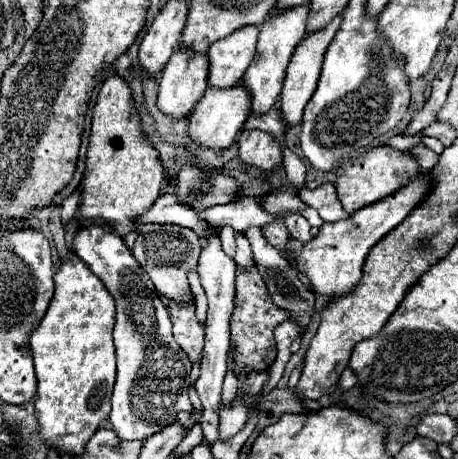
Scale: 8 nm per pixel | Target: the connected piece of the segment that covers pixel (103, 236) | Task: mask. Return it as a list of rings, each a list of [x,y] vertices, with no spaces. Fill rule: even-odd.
[[[82,228],[74,238],[74,252],[104,282],[116,300],[114,344],[118,376],[112,392],[112,430],[120,440],[144,440],[166,428],[178,412],[190,412],[188,384],[192,362],[172,336],[170,314],[158,296],[152,280],[140,268],[120,236],[108,228]]]

